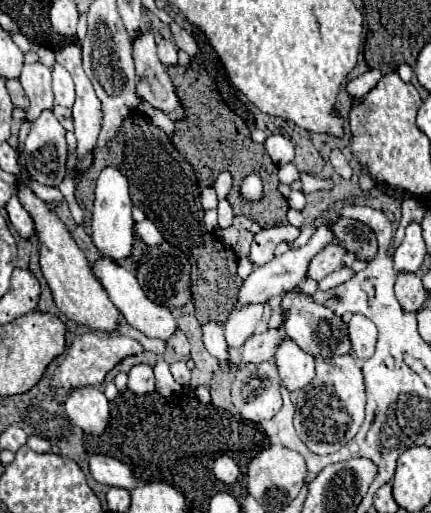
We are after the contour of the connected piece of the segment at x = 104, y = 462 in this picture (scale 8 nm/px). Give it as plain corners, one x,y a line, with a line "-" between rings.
92,455
90,471
92,471
92,477
102,485
122,487
122,489
134,489
140,485
140,479
130,471
128,465
106,455

